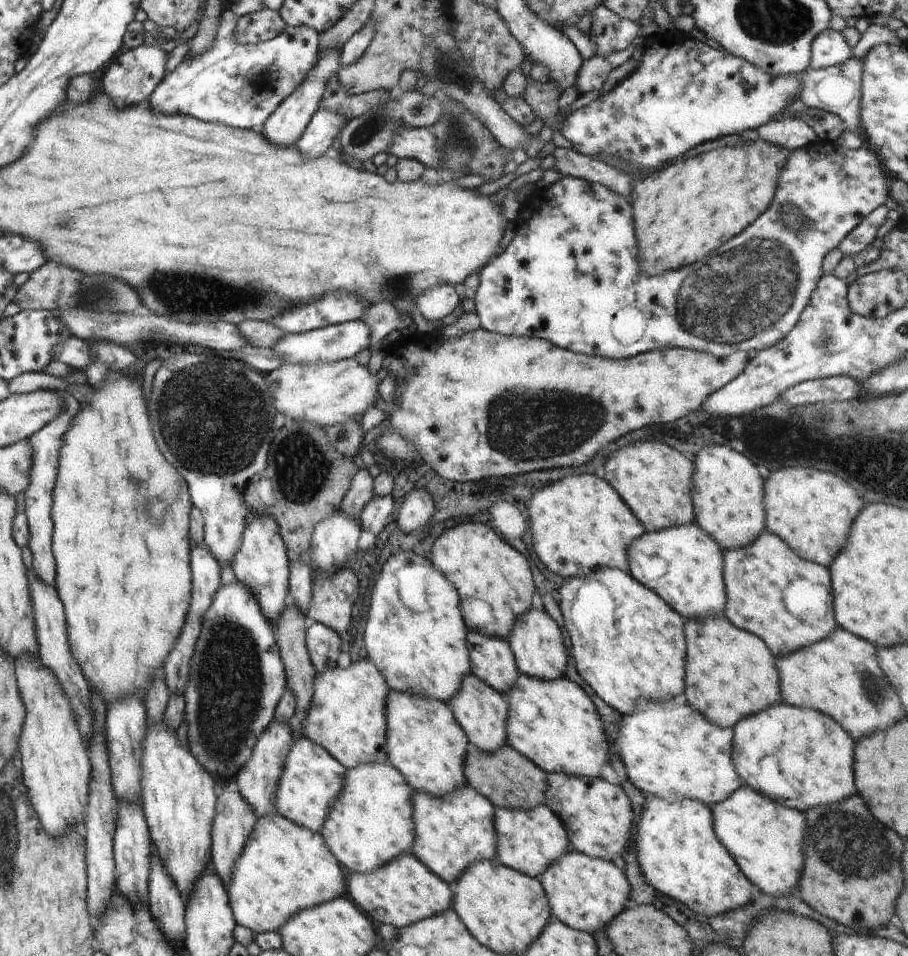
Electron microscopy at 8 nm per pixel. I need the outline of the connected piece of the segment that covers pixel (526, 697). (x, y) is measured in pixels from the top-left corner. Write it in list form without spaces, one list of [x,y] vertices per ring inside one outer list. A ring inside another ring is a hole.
[[[519,673],[512,688],[504,695],[508,702],[507,743],[519,754],[526,756],[544,773],[562,772],[569,776],[601,777],[602,766],[609,762],[606,736],[595,705],[576,682],[565,676],[557,680],[541,680]]]

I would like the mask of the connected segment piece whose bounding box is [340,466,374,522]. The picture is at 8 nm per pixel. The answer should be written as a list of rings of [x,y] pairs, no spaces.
[[[360,466],[350,482],[350,489],[341,503],[341,513],[352,520],[360,521],[364,506],[372,500],[374,495],[374,478],[370,472]]]

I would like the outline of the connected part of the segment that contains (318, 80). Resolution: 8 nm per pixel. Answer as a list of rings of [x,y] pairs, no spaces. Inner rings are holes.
[[[318,50],[318,60],[316,65],[306,76],[306,80],[292,92],[287,98],[284,98],[278,108],[274,110],[273,114],[270,114],[266,123],[261,128],[261,134],[264,134],[264,138],[276,146],[292,146],[302,137],[305,133],[305,129],[308,127],[312,116],[319,110],[320,102],[322,102],[322,94],[326,90],[326,82],[337,76],[337,72],[340,70],[340,51],[338,50]]]

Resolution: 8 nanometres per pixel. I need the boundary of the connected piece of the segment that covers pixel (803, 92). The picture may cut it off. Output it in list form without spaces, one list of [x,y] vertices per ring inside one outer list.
[[[851,56],[848,62],[826,69],[813,70],[808,68],[800,73],[800,100],[806,107],[821,109],[832,114],[836,114],[848,131],[855,132],[862,136],[862,122],[860,122],[860,108],[862,108],[861,96],[861,79],[862,79],[862,62]]]

